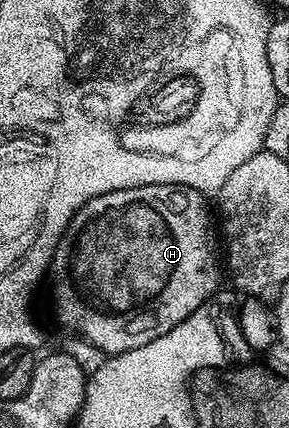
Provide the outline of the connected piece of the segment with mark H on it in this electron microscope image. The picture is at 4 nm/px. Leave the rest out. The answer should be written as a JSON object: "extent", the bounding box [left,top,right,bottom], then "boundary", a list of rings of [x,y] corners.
{"extent":[50,183,222,356],"boundary":[[[155,183],[154,185],[142,185],[141,187],[131,187],[130,189],[118,189],[114,193],[106,193],[105,195],[99,195],[90,200],[86,205],[82,205],[82,209],[78,209],[78,213],[74,213],[71,223],[64,231],[64,235],[60,238],[60,243],[56,247],[56,252],[52,258],[52,265],[50,268],[50,283],[52,279],[52,303],[56,306],[56,319],[65,327],[66,330],[72,331],[73,336],[90,341],[90,345],[94,345],[99,351],[104,352],[105,356],[121,355],[124,351],[130,349],[138,349],[138,345],[146,345],[150,341],[154,341],[154,337],[162,337],[162,333],[170,333],[170,329],[174,329],[174,325],[178,325],[182,321],[186,321],[186,317],[190,317],[190,313],[194,313],[194,309],[205,306],[209,302],[208,299],[216,291],[216,286],[220,283],[220,271],[222,275],[222,267],[216,264],[216,255],[212,252],[212,243],[208,240],[208,230],[214,227],[214,219],[208,216],[208,207],[206,204],[205,196],[200,192],[195,191],[193,187],[183,187],[177,183]]]}

